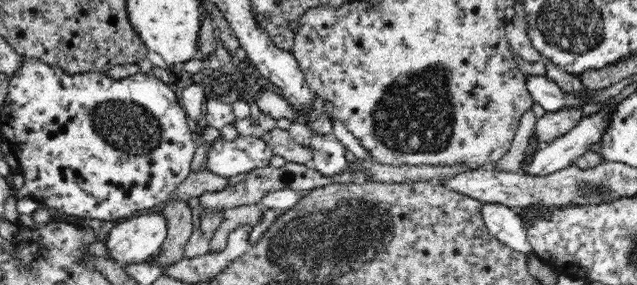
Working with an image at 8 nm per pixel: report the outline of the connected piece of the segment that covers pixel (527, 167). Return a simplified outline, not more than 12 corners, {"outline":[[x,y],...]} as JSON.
{"outline":[[615,106],[537,149],[522,173],[545,177],[599,142]]}

